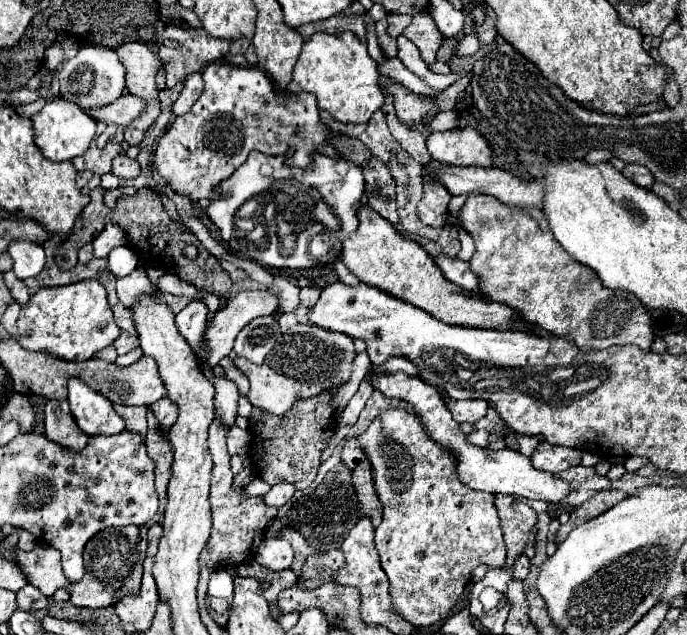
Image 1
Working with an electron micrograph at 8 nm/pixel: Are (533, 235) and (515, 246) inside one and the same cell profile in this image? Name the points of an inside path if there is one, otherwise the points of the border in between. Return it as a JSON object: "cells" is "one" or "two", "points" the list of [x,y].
{"cells":"one","points":[[525,244]]}

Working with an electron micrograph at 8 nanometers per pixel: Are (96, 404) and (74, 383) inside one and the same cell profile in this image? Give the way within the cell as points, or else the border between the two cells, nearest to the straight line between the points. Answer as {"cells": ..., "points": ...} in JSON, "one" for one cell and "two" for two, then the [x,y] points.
{"cells":"one","points":[[86,397]]}

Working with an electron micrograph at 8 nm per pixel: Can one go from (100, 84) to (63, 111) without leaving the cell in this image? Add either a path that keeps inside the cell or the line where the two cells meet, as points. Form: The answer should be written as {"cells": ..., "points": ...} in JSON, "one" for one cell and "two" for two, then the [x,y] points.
{"cells":"two","points":[[60,97],[67,102],[78,104],[83,112],[93,117]]}

